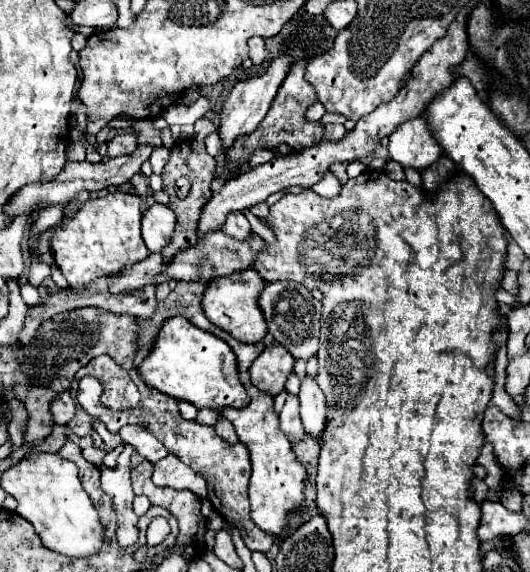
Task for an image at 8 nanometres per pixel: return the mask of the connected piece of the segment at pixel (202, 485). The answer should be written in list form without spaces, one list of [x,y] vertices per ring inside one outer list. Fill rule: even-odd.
[[[168,455],[162,461],[154,465],[152,481],[162,487],[172,489],[190,489],[200,497],[206,497],[206,481],[202,475],[192,471],[188,465],[184,465],[178,457]]]

